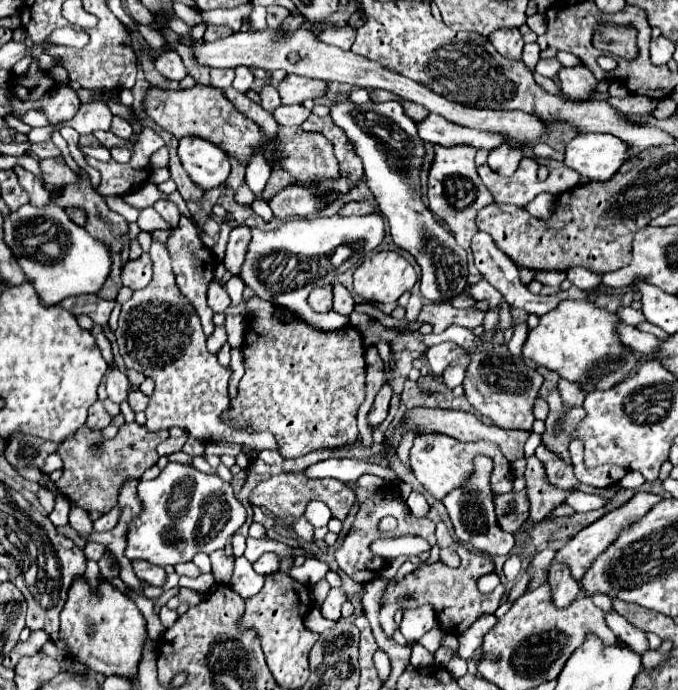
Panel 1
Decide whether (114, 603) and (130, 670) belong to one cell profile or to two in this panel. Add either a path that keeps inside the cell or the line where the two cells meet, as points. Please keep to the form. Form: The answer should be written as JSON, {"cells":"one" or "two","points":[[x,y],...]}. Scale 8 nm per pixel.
{"cells":"one","points":[[120,643]]}

